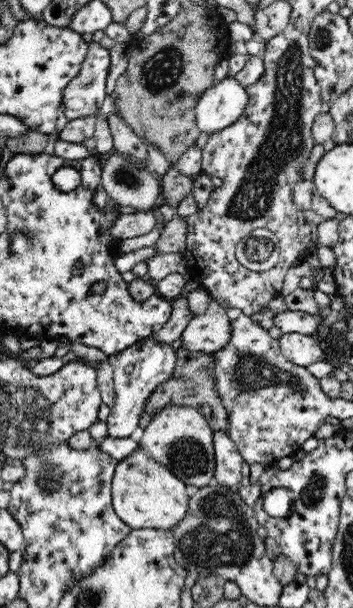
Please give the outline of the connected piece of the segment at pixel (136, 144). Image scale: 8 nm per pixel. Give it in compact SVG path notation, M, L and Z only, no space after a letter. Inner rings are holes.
M114 111L105 118L109 121L115 151L127 153L136 159L148 157L148 150L146 150L143 139L135 134L135 131L124 122L124 119L120 118Z

